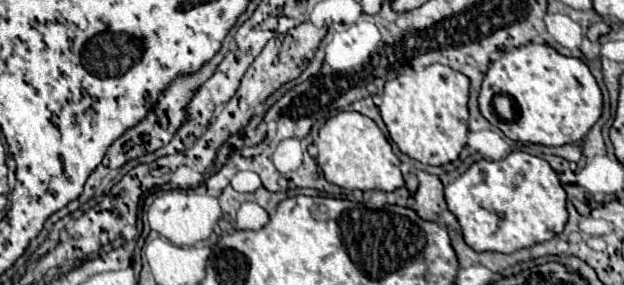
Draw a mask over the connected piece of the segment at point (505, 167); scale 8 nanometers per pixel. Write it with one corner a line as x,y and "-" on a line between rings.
513,151
501,161
477,161
473,163
457,181
445,187
445,201
449,211
459,219
463,229
465,243
473,251
499,251
499,253
513,253
523,247
533,247
537,243
549,241
559,235
567,223
567,195
561,187
557,173
545,159
533,157
523,151

